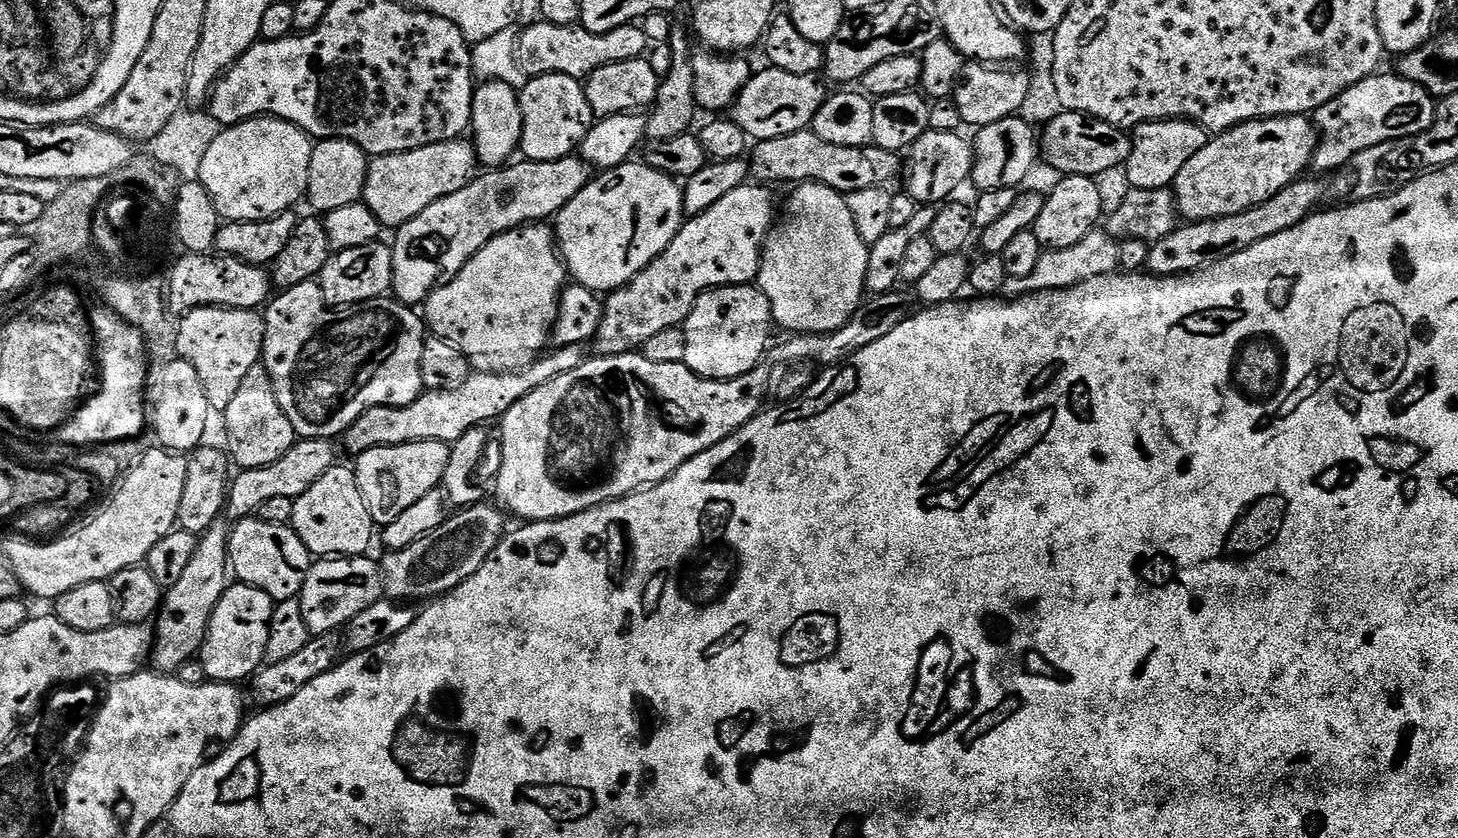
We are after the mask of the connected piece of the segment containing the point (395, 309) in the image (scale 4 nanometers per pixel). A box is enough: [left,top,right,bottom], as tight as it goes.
[262,280,426,440]

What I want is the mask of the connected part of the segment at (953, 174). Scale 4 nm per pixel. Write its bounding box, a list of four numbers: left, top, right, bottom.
[902,131,972,206]

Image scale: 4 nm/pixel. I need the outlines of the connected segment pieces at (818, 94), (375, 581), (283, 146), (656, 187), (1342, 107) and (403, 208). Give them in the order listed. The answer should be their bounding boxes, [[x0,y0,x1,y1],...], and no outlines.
[[730,66,826,142],[298,555,384,636],[198,116,313,221],[554,162,684,294],[1311,74,1437,174],[362,138,477,230]]

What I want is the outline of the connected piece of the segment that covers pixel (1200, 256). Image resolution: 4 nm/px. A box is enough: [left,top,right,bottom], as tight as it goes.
[1147,174,1329,276]

